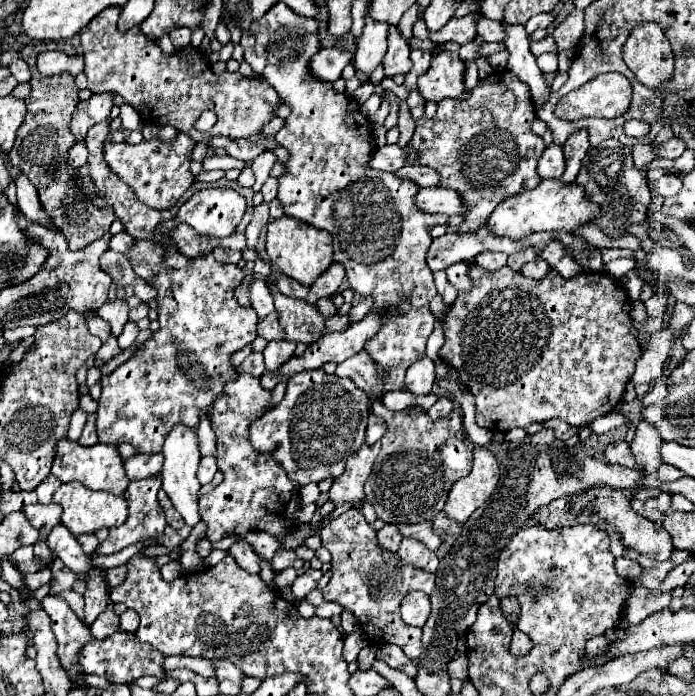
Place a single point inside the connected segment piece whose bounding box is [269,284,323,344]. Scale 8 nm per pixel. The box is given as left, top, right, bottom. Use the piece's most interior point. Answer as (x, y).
(301, 322)

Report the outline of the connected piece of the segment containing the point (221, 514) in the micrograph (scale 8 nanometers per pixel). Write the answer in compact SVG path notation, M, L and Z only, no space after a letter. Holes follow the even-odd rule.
M241 374L235 380L229 380L223 386L221 396L215 400L213 410L213 430L217 436L217 466L225 474L225 480L211 494L201 496L199 514L207 522L207 538L221 540L225 534L245 534L247 530L265 530L275 536L295 530L297 536L285 538L283 548L293 550L303 544L305 538L313 536L311 524L301 524L297 520L299 504L299 486L291 482L285 470L267 454L257 454L249 444L249 424L263 414L263 408L269 408L271 392L263 390L259 378ZM259 412L259 414L257 414Z

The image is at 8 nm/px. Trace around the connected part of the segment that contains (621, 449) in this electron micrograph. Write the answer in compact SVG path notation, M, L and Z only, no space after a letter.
M619 440L619 442L609 444L607 450L605 450L605 460L609 464L621 464L621 466L637 468L637 466L633 466L633 454L631 454L629 444L625 440Z

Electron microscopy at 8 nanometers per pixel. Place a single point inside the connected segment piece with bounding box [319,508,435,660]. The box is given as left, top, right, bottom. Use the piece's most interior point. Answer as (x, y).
(369, 581)

